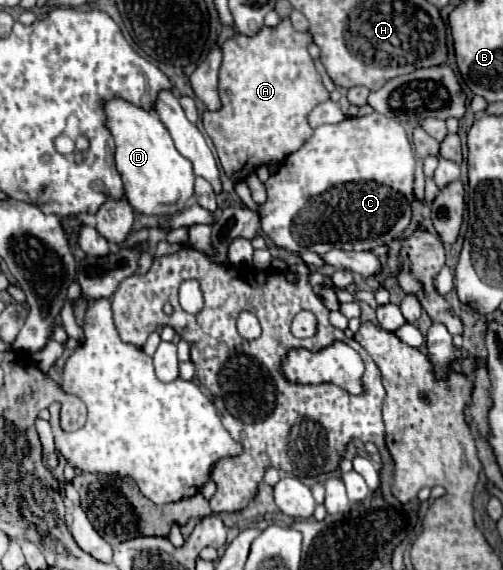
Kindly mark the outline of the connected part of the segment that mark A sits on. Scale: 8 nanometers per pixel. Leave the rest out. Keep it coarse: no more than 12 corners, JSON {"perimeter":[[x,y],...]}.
{"perimeter":[[290,17],[222,45],[202,123],[246,179],[310,139],[330,97]]}

